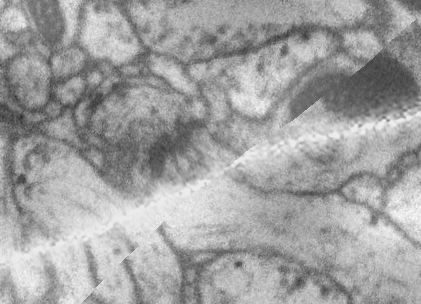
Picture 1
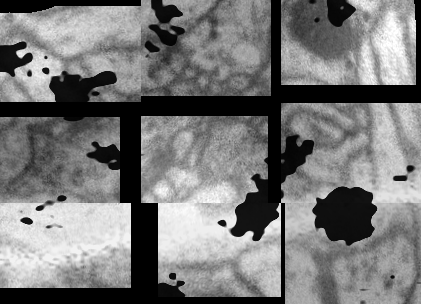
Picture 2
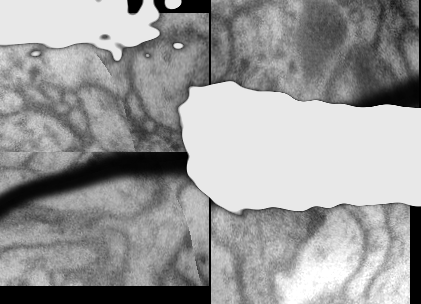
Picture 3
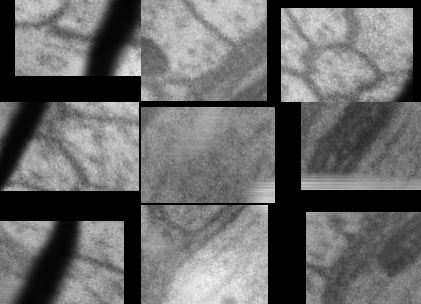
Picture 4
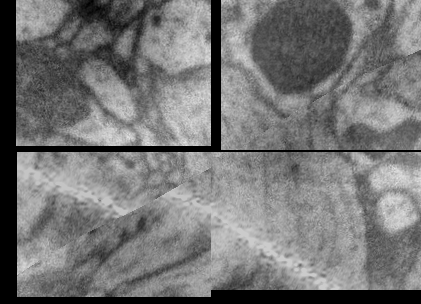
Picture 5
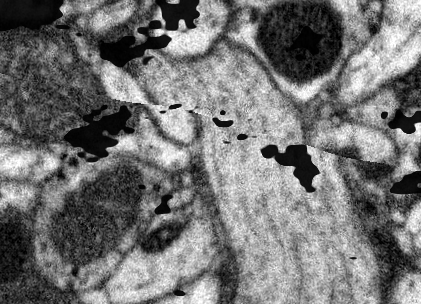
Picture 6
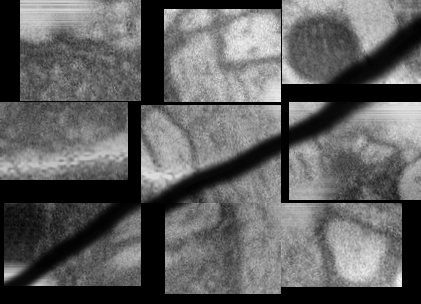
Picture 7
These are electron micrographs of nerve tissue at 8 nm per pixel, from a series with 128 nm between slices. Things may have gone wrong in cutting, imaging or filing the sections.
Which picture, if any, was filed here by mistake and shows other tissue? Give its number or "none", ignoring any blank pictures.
4

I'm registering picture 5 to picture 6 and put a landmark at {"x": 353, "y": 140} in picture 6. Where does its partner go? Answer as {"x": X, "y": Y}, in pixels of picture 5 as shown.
{"x": 397, "y": 124}

